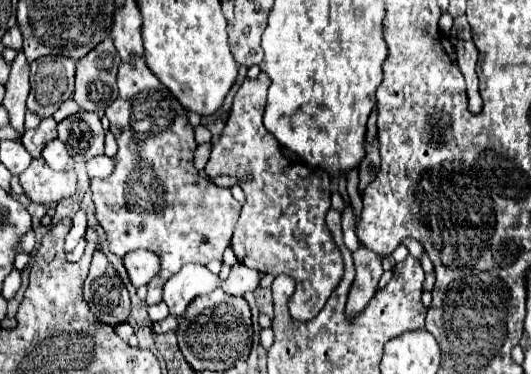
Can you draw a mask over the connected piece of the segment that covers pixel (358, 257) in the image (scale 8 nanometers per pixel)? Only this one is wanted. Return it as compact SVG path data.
M360 247L354 251L354 265L356 265L356 279L352 283L348 303L346 303L346 315L354 317L358 315L368 301L374 297L378 289L378 281L382 277L382 261L380 255L374 251Z

